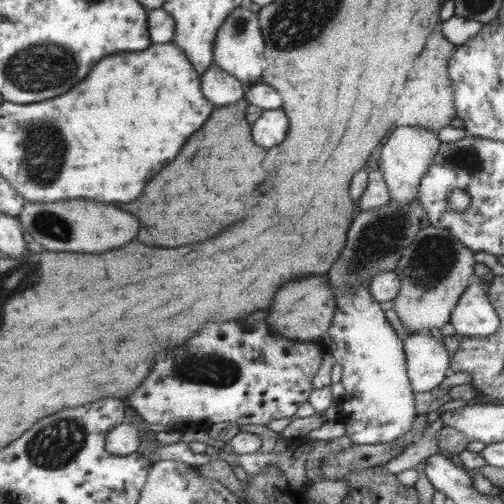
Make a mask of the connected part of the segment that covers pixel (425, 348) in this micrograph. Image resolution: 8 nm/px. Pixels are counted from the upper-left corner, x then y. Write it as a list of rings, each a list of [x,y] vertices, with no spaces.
[[[431,334],[403,336],[407,356],[407,374],[415,392],[430,392],[446,378],[450,371],[451,352],[443,342]]]

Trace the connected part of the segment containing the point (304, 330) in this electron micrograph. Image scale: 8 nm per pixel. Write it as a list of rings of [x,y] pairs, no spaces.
[[[308,275],[279,288],[265,321],[271,332],[276,335],[312,342],[312,340],[325,339],[334,322],[336,310],[338,310],[338,301],[335,300],[335,291],[328,276]]]

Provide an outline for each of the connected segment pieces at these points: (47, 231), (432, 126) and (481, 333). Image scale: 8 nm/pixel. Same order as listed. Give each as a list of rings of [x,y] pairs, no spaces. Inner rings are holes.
[[[58,200],[55,203],[27,202],[18,216],[24,232],[42,244],[48,251],[56,252],[108,252],[120,248],[136,238],[140,222],[136,216],[122,212],[116,206],[100,204],[94,200]]]
[[[440,30],[432,34],[432,40],[428,40],[428,48],[420,54],[420,60],[414,62],[412,72],[408,74],[408,88],[404,90],[402,98],[408,98],[406,102],[400,102],[398,106],[398,118],[394,126],[416,126],[432,131],[439,131],[442,128],[451,126],[452,120],[457,118],[455,106],[454,85],[450,86],[448,80],[448,58],[452,58],[458,45],[452,44]]]
[[[475,278],[462,292],[451,314],[451,323],[457,334],[463,337],[484,337],[494,334],[500,328],[498,313],[486,294],[488,284]]]

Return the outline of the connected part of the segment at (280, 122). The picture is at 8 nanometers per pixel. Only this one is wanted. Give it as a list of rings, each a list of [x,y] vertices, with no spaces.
[[[279,109],[276,111],[264,111],[262,116],[251,124],[251,135],[256,144],[264,148],[272,148],[280,144],[288,134],[288,118]]]

